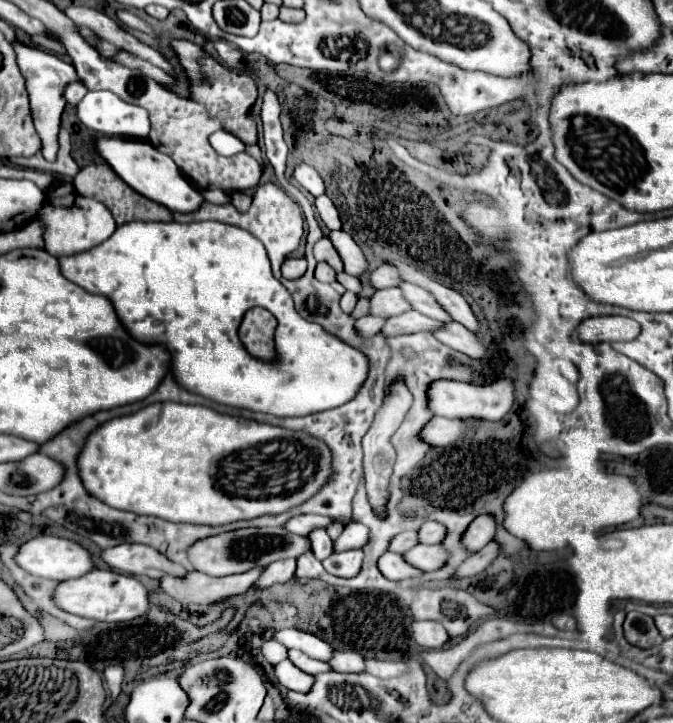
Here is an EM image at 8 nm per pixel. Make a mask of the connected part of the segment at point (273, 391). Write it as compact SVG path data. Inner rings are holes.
M132 221L132 223L126 223L126 225L120 225L114 235L110 239L106 239L102 245L98 247L92 247L84 253L76 253L76 255L64 255L64 257L58 257L58 263L60 263L60 273L80 285L82 289L86 289L88 293L94 293L94 295L104 295L110 299L110 303L114 305L114 311L122 323L122 327L128 331L128 335L132 335L132 339L144 343L144 345L162 345L170 355L170 365L168 365L168 371L174 375L174 381L184 387L186 391L190 393L196 393L204 399L210 399L210 401L216 401L220 405L228 405L228 407L236 407L236 409L250 409L250 411L256 411L256 413L268 413L268 415L276 415L276 417L304 417L304 415L312 415L312 413L318 413L318 411L326 411L326 409L334 409L334 407L340 407L344 403L348 403L360 389L360 383L364 383L364 377L368 373L368 361L366 357L352 349L350 345L344 345L340 339L332 337L330 333L326 333L320 325L316 323L308 323L304 321L296 309L294 309L294 303L292 303L292 297L290 293L282 287L282 283L278 279L274 279L272 271L270 271L270 261L266 257L266 249L264 245L248 235L244 229L238 229L238 227L230 227L230 225L224 225L224 223L214 223L214 221L204 221L204 223L192 223L192 225L180 225L176 221L172 223L146 223L146 221ZM252 307L264 307L268 309L276 321L278 321L278 329L276 329L276 337L274 337L274 351L276 351L276 359L256 359L252 355L248 355L248 351L244 349L244 345L240 343L240 337L238 337L238 327L242 323L242 317L248 309Z

